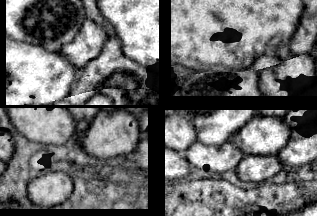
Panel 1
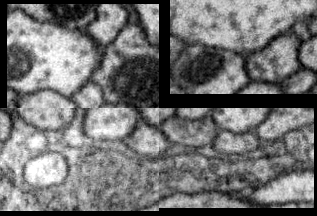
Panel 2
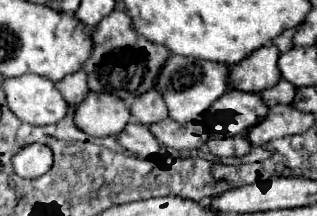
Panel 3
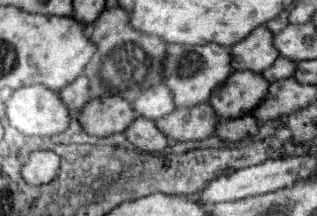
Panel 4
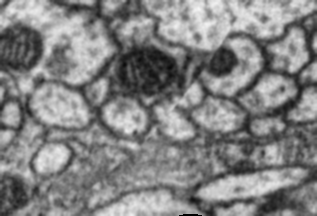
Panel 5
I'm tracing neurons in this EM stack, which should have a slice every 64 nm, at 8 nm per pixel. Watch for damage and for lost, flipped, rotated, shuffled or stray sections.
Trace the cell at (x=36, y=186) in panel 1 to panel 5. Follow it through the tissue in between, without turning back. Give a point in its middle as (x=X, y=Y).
(x=53, y=159)

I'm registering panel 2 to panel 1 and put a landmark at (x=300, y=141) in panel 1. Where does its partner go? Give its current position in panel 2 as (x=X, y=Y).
(x=273, y=119)

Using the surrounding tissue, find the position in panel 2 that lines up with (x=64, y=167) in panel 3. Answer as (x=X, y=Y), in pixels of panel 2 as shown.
(x=82, y=171)

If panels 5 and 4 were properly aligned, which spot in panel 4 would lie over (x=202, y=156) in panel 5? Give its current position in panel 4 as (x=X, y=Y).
(x=183, y=163)

